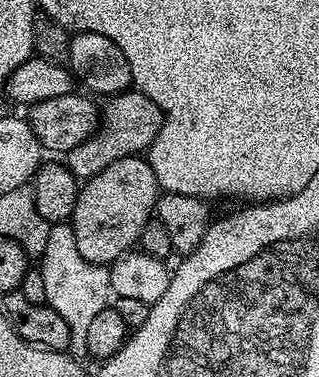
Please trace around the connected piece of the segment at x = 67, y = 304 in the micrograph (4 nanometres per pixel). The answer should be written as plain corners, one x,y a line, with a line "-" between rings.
53,223
48,237
48,246
40,259
42,265
42,288
45,303
63,316
70,328
69,353
78,360
88,356
88,327
93,317
107,309
112,294
110,272
105,266
94,265
84,260
76,246
73,225

